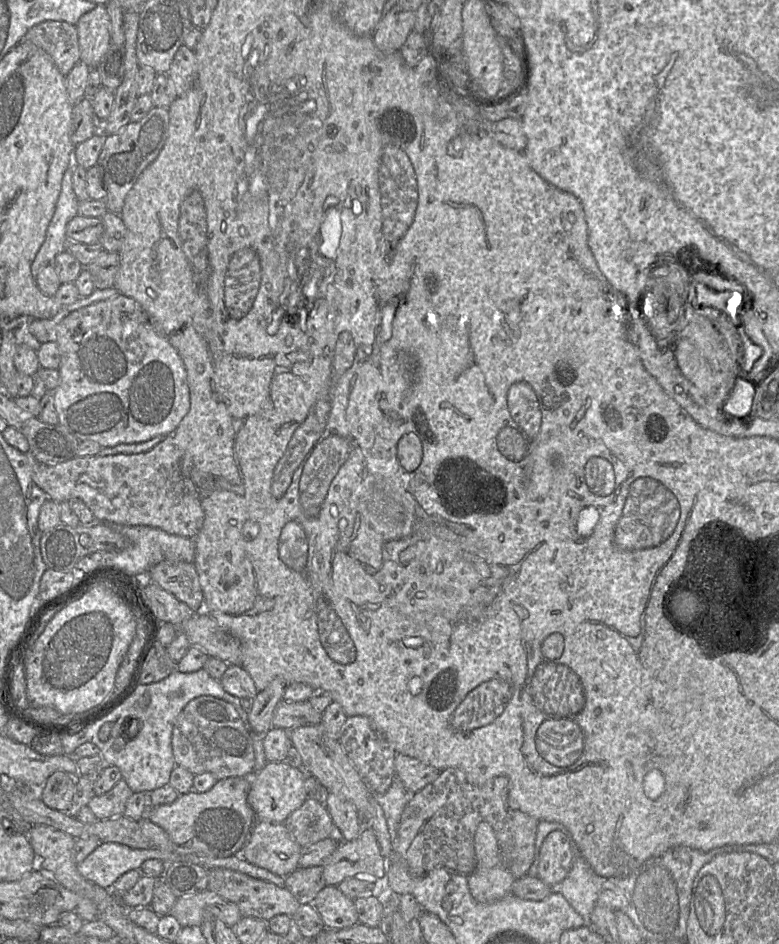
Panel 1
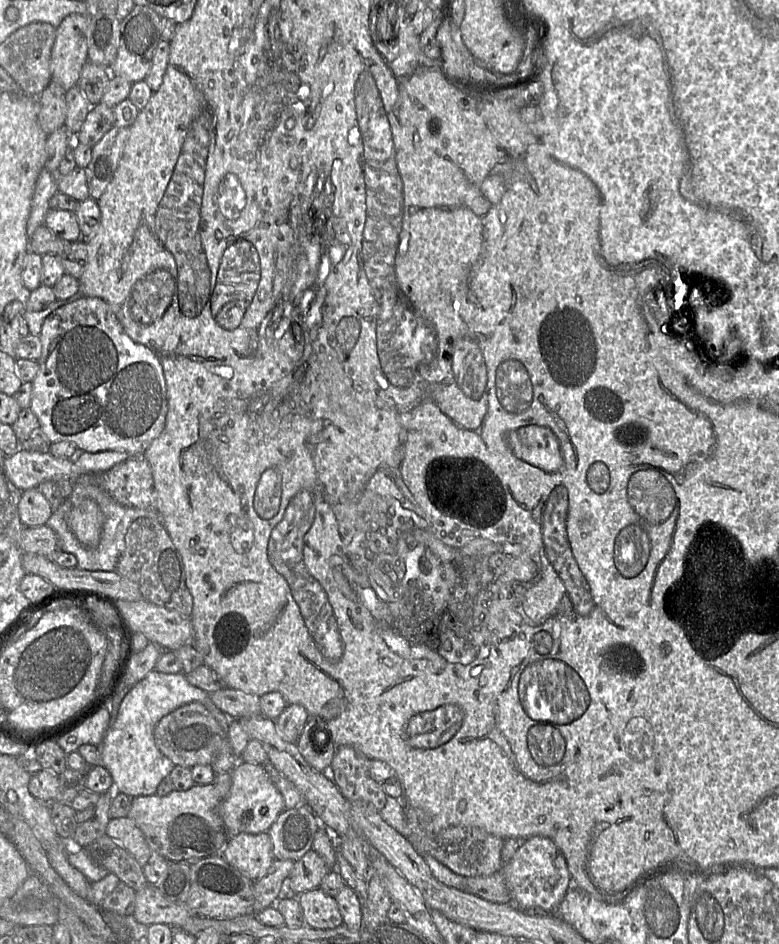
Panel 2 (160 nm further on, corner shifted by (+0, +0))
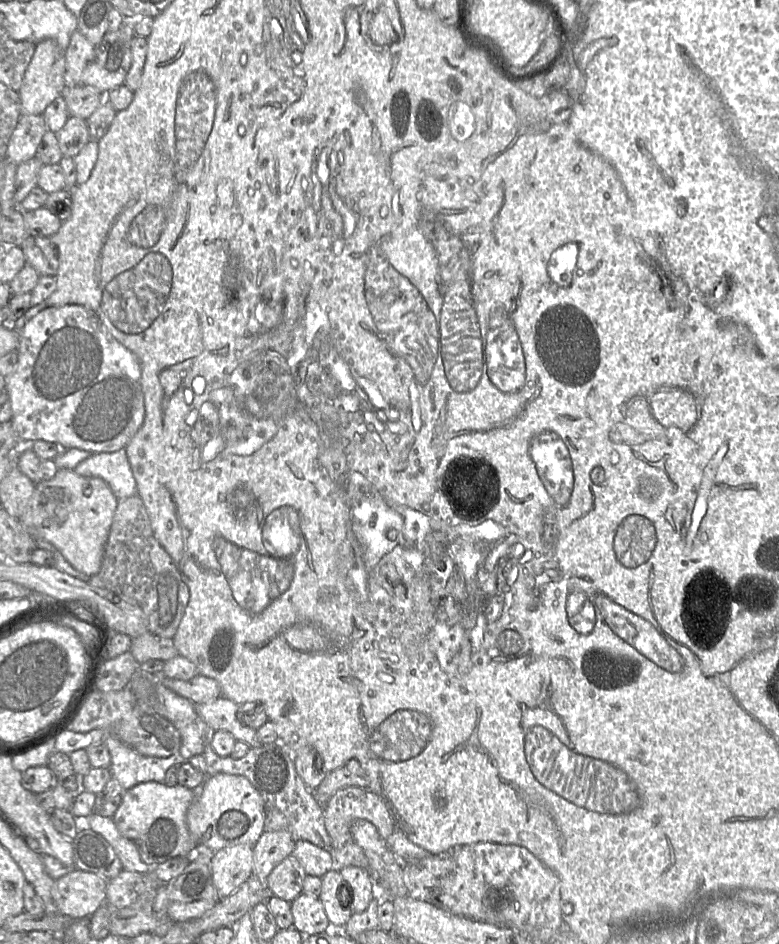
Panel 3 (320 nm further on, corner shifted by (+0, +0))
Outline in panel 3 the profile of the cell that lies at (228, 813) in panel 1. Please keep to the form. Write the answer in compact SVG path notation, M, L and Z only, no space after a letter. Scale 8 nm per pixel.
M144 782L123 791L120 806L112 817L118 831L137 846L141 859L154 868L173 857L192 857L198 845L187 825L187 811L196 792L181 785L166 786L162 782Z

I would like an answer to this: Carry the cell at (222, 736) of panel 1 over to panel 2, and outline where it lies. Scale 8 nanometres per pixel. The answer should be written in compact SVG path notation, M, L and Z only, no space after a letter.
M199 702L185 704L160 719L153 731L160 752L175 765L193 768L210 765L223 748L224 730L207 708Z

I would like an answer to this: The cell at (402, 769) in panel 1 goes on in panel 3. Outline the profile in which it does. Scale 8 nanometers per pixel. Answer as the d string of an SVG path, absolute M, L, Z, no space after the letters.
M356 759L349 760L342 767L327 773L316 789L312 789L317 801L323 805L339 789L346 787L367 788L368 776Z

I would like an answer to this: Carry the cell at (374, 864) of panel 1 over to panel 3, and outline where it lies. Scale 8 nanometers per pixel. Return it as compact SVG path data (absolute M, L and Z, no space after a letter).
M290 855L280 862L267 876L270 895L292 902L302 893L306 872L296 857Z

